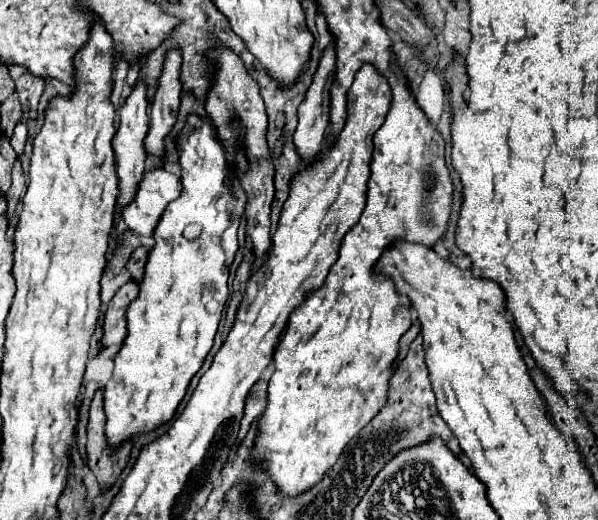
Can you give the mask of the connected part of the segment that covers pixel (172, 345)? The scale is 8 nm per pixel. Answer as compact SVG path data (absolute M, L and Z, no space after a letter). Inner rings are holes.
M190 115L190 117L188 117L188 123L186 123L186 129L182 129L182 135L178 137L178 149L180 149L180 167L182 167L182 185L184 185L184 189L182 189L182 195L166 207L164 215L162 215L162 219L160 219L160 223L158 223L158 227L156 227L156 231L154 231L154 241L156 241L156 243L154 243L154 247L152 247L152 251L150 251L150 257L148 257L148 263L146 263L146 275L144 275L144 279L142 279L142 283L140 283L140 293L138 293L138 297L132 301L132 305L128 307L128 313L126 313L126 319L128 319L128 335L126 335L126 339L124 339L122 349L118 351L118 355L116 355L116 359L114 359L112 377L110 377L110 381L106 383L106 387L104 387L104 413L106 413L106 429L104 429L104 433L106 433L106 443L108 443L108 447L120 447L124 441L128 441L128 439L132 439L132 437L136 437L136 435L142 435L142 433L150 433L150 431L154 431L158 425L168 423L168 421L174 417L180 401L182 401L184 395L186 395L186 389L188 389L190 379L200 371L200 367L202 367L202 363L204 363L204 357L206 357L208 351L212 349L214 335L216 335L218 323L220 323L220 319L222 319L224 303L226 303L226 299L228 299L228 285L226 285L226 283L228 283L228 269L230 269L230 265L232 265L232 261L234 261L234 255L236 255L236 251L238 251L236 231L238 231L238 223L240 223L242 213L244 213L244 199L238 199L238 197L236 197L236 189L234 189L234 187L232 187L232 189L226 187L226 177L230 175L230 167L228 167L228 163L226 163L226 159L224 159L222 143L216 139L216 131L212 131L212 125L210 125L208 121L204 121L204 119L196 117L196 115ZM192 223L196 223L196 225L202 227L202 233L200 233L198 239L186 239L186 237L182 235L182 233L184 233L184 227L188 227L188 225L192 225Z

